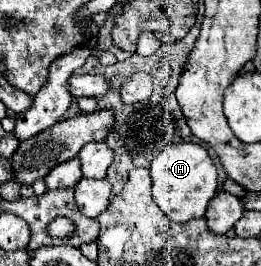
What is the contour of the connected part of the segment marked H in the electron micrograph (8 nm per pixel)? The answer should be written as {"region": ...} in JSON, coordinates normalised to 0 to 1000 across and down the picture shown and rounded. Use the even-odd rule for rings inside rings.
{"region":[[[743,534],[628,556],[575,617],[575,669],[590,759],[644,820],[682,842],[705,842],[736,820],[782,820],[797,759],[835,707],[835,639],[820,624],[820,602],[782,549]]]}

